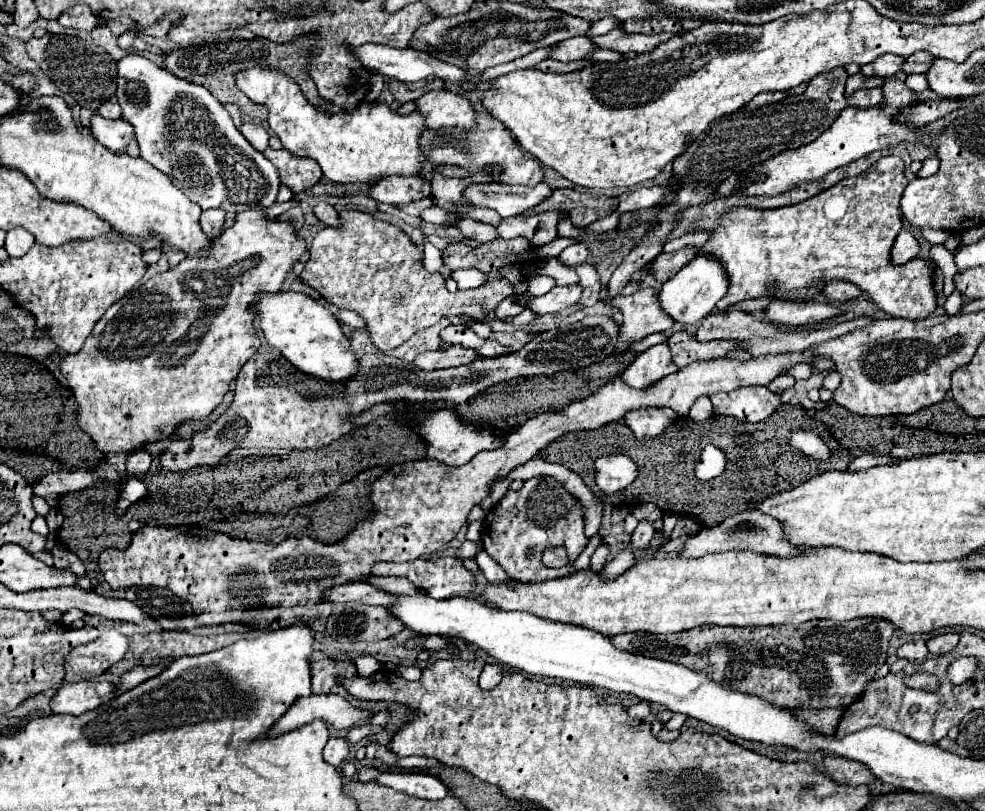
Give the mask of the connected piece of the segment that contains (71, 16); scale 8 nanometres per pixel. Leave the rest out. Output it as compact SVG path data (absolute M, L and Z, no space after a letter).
M75 5L75 7L67 9L57 21L61 25L65 25L65 27L83 29L83 31L89 31L89 29L93 29L93 27L97 27L101 23L101 19L95 17L87 5Z

